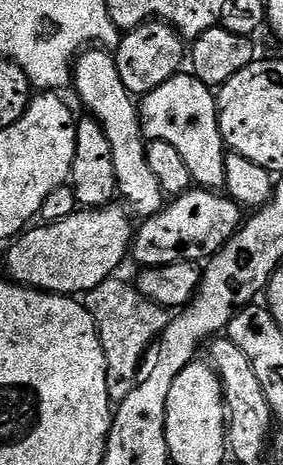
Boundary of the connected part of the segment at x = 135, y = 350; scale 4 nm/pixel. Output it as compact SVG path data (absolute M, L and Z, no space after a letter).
M110 277L95 285L95 289L84 296L83 302L95 321L99 341L103 345L109 386L115 389L118 396L123 396L131 393L138 382L139 372L142 370L141 358L150 354L151 348L164 333L171 315L166 308L160 307L142 291L138 291L132 282L124 283L117 278Z

